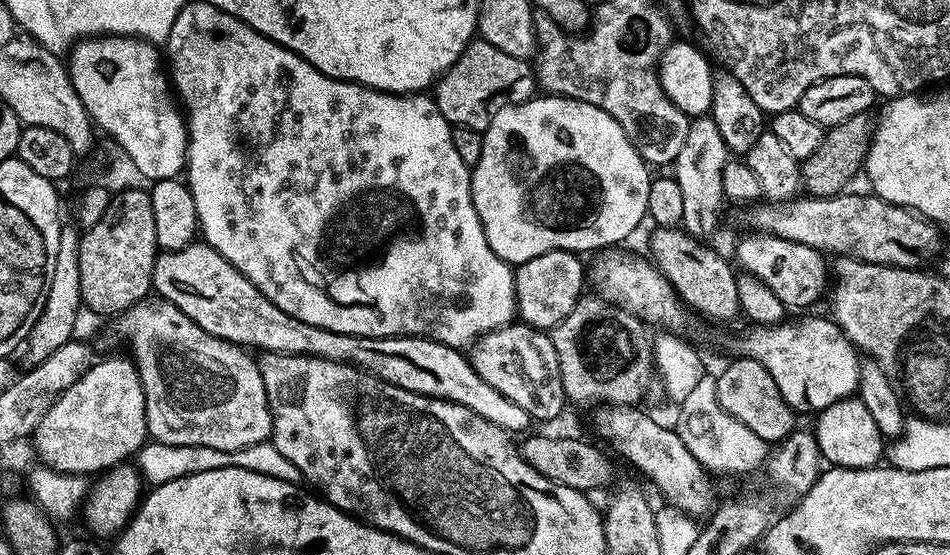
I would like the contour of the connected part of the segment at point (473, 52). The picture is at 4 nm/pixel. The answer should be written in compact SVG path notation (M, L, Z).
M474 38L436 81L434 99L440 116L446 118L449 125L470 126L484 133L498 110L506 110L506 106L533 99L537 88L536 74L529 61L514 58L490 46L490 42Z

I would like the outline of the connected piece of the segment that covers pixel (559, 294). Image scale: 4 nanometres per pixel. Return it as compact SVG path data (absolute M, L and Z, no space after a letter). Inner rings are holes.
M554 250L530 258L514 268L514 308L519 319L534 328L551 330L556 328L574 310L574 306L585 295L584 264L579 255L566 250Z

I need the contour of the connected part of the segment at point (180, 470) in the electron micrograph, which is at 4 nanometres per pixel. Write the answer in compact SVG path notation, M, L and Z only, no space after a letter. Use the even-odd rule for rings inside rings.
M148 442L136 453L134 464L141 477L152 486L174 482L174 478L186 478L190 474L202 474L202 470L218 470L219 468L241 468L258 474L266 474L270 478L285 480L291 484L301 479L298 466L294 466L290 458L278 454L278 450L271 442L251 444L233 452L214 450L210 446L174 446Z

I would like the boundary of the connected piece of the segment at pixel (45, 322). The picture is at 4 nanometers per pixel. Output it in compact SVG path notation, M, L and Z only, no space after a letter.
M65 223L58 234L58 255L54 257L54 274L50 278L48 297L44 303L44 310L36 320L31 334L26 341L28 348L28 364L35 366L42 363L58 346L73 339L76 328L76 315L82 312L80 298L80 279L78 278L78 250L80 249L81 229L75 223Z

